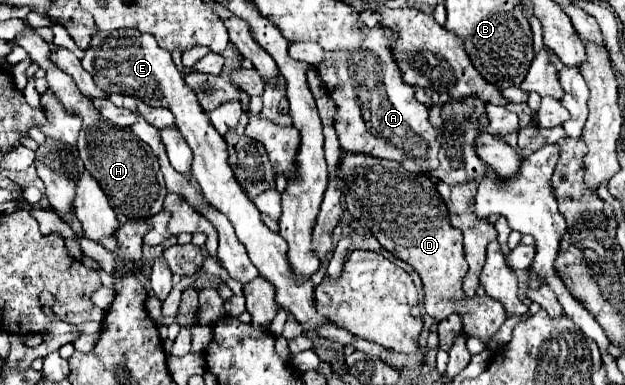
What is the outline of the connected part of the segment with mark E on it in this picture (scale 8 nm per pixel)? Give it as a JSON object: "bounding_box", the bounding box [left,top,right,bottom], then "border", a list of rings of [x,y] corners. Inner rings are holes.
{"bounding_box":[83,29,325,331],"border":[[[117,29],[109,31],[109,39],[103,37],[103,31],[95,31],[91,37],[91,45],[85,51],[83,69],[89,71],[97,83],[107,95],[119,93],[119,95],[131,95],[147,105],[153,107],[167,107],[175,115],[175,125],[181,131],[183,139],[193,151],[193,165],[191,165],[191,177],[199,183],[203,197],[217,207],[235,227],[237,239],[245,245],[247,255],[251,263],[259,269],[261,277],[267,279],[275,287],[275,303],[287,311],[293,313],[293,317],[303,323],[303,327],[309,331],[309,327],[317,327],[317,323],[325,323],[321,315],[315,311],[315,285],[313,283],[293,283],[293,275],[289,271],[289,263],[285,263],[285,239],[281,239],[279,233],[265,227],[261,221],[259,209],[249,201],[249,197],[241,191],[239,183],[233,179],[233,171],[227,163],[227,145],[221,135],[213,129],[209,123],[205,111],[201,109],[195,91],[185,83],[181,71],[173,63],[173,57],[169,51],[161,49],[153,35],[137,31],[137,29]],[[227,173],[227,183],[219,183]]]}

